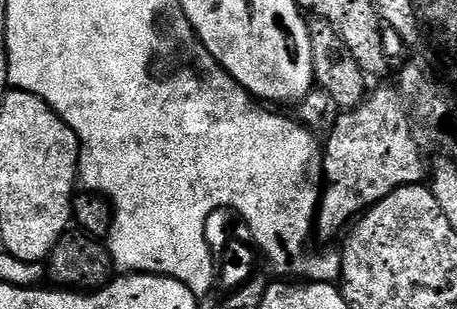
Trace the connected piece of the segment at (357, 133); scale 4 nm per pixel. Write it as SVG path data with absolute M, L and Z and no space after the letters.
M398 75L398 85L396 87L380 87L371 92L370 98L361 103L359 107L353 107L340 113L336 119L336 124L332 127L332 132L328 135L328 144L322 147L322 163L324 159L324 183L322 179L323 191L318 204L318 210L314 220L315 230L322 238L328 239L331 235L336 235L340 230L343 232L363 212L372 207L378 201L382 201L391 191L399 187L405 187L411 183L423 184L426 179L426 163L420 160L420 147L416 144L416 135L412 132L412 119L414 120L413 101L408 95L408 75Z

